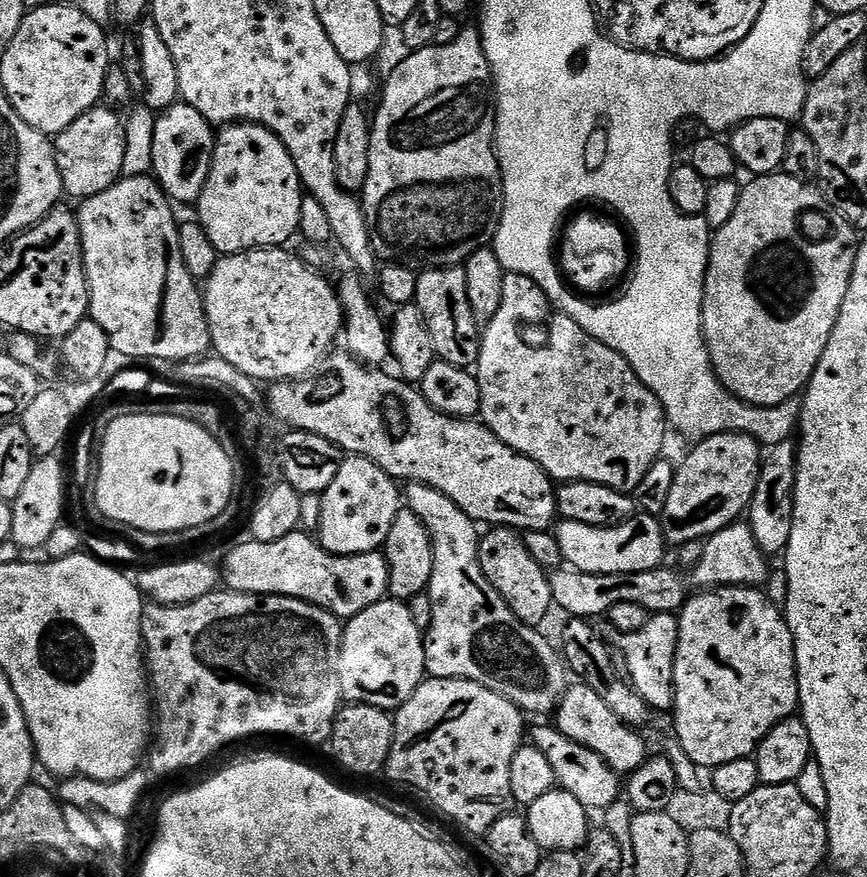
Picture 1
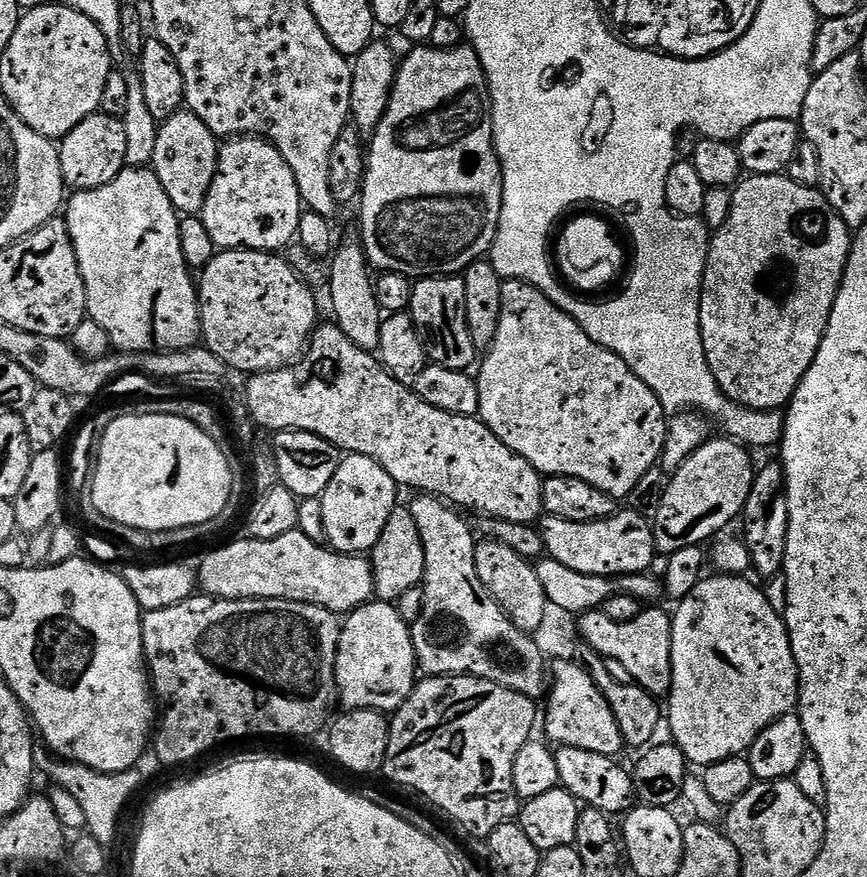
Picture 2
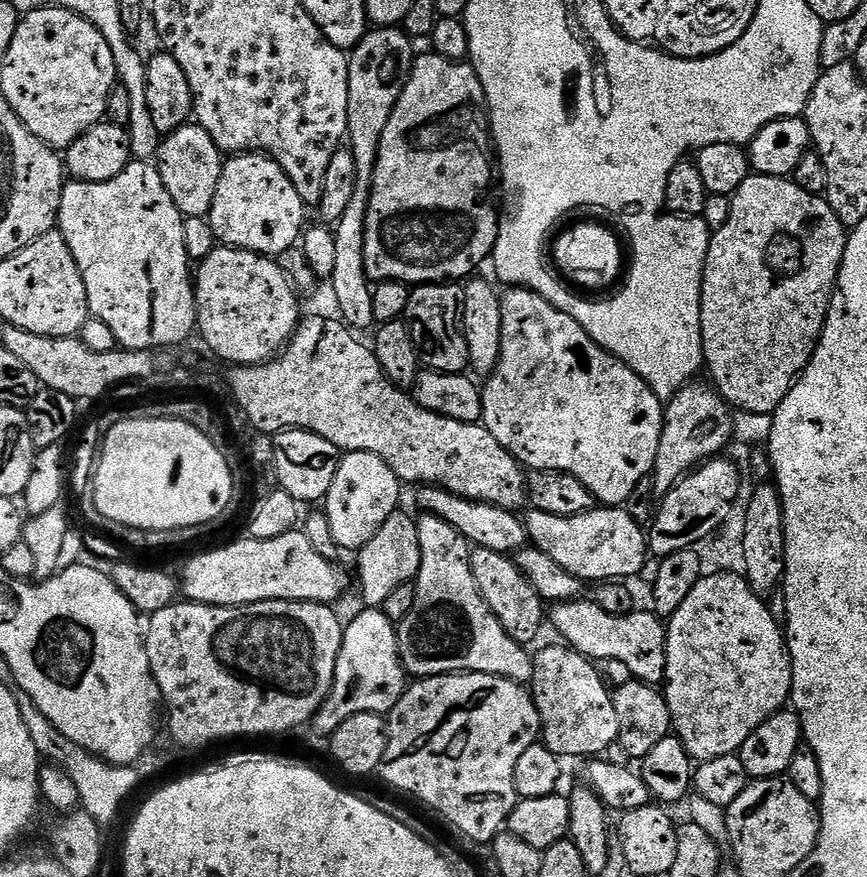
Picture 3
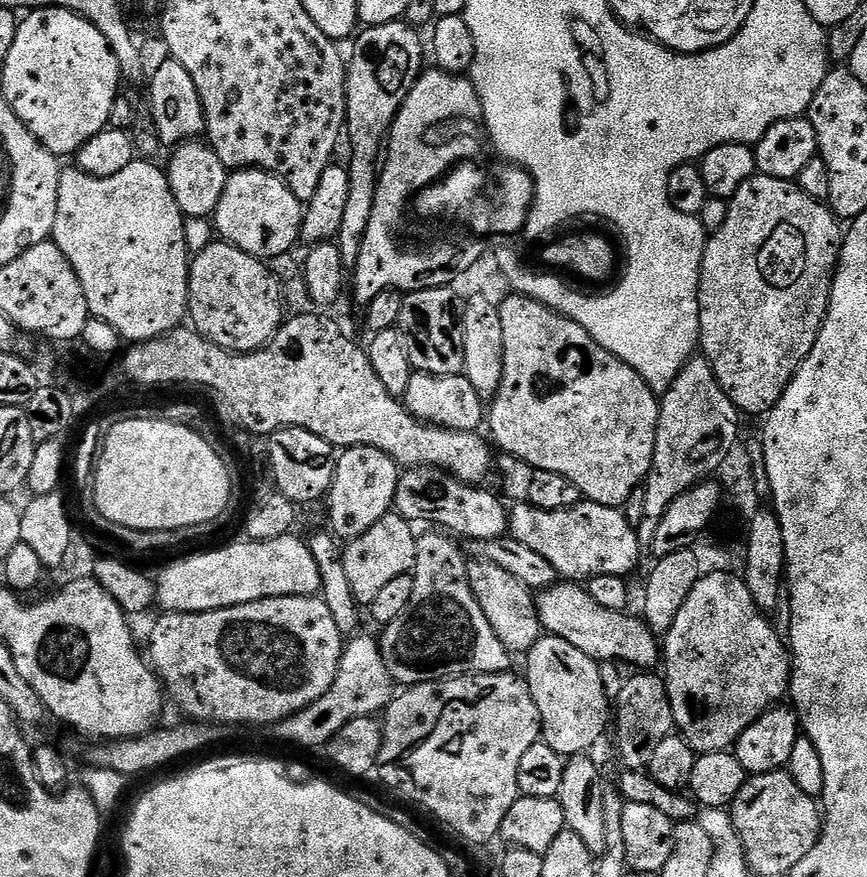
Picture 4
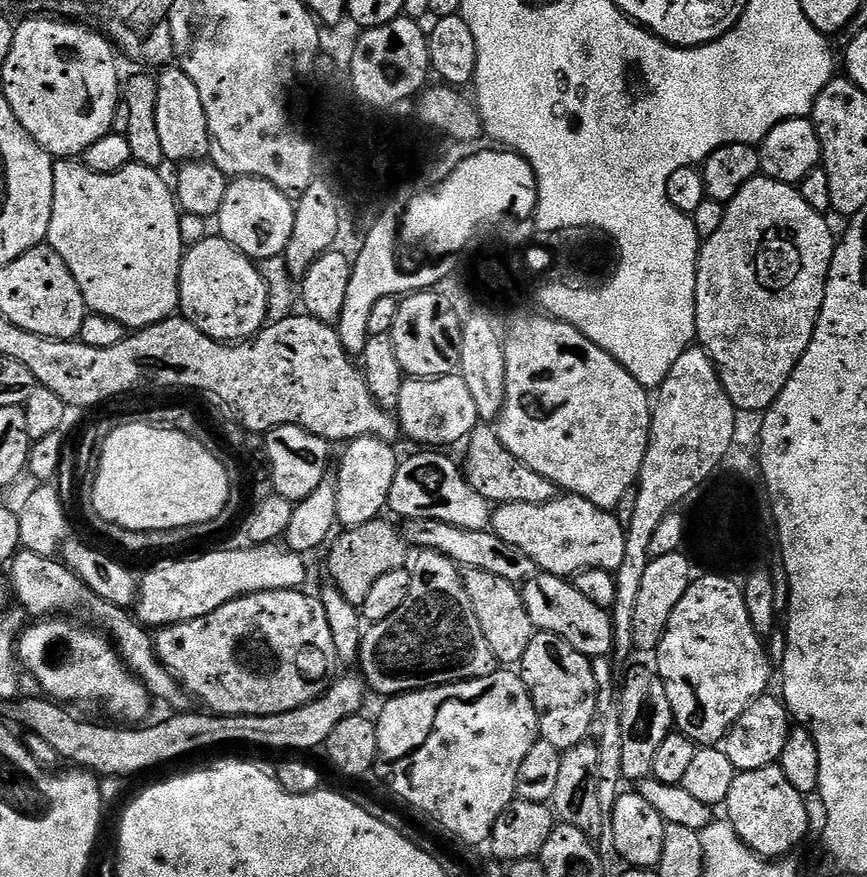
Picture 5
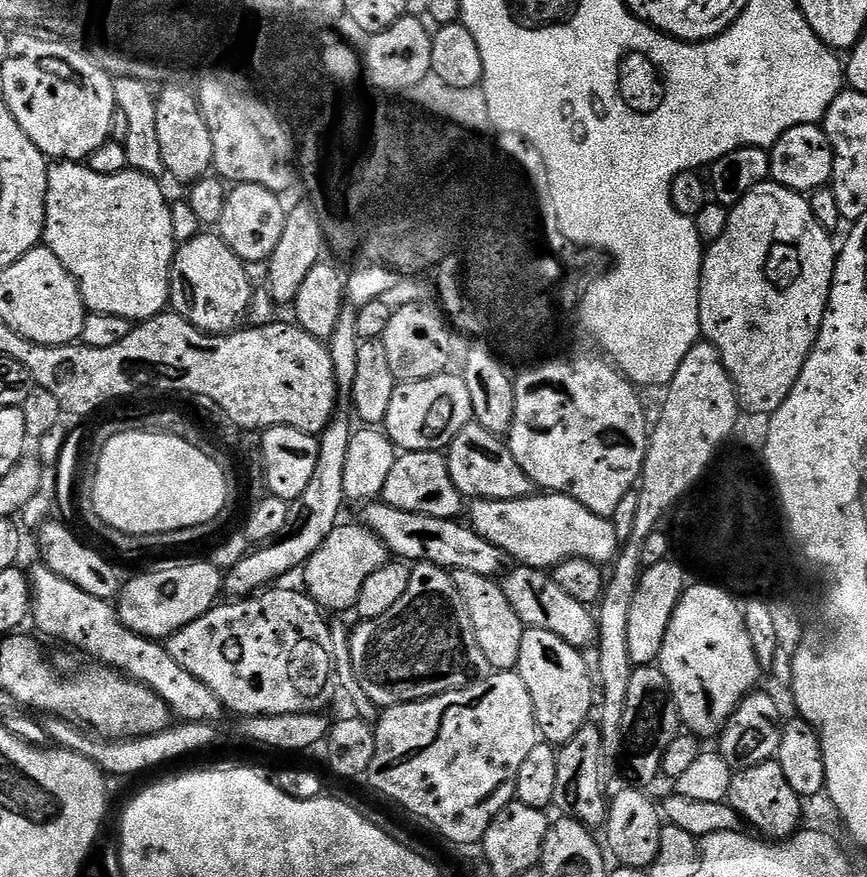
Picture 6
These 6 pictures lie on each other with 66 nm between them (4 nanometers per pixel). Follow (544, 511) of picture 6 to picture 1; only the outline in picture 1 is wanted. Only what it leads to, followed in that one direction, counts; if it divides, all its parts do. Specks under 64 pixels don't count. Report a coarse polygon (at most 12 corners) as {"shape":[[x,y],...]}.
{"shape":[[637,514],[599,528],[560,520],[565,565],[630,574],[665,563],[664,528]]}

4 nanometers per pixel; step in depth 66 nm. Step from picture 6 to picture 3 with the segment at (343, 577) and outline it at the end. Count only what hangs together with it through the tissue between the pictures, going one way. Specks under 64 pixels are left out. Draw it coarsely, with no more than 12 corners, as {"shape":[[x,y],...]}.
{"shape":[[404,510],[359,549],[356,576],[379,609],[422,562],[418,526]]}

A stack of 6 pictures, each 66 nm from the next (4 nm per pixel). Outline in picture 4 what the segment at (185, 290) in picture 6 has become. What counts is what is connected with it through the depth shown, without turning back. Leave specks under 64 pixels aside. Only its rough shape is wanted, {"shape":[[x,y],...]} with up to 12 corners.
{"shape":[[214,242],[191,257],[188,316],[229,352],[286,319],[259,256]]}

